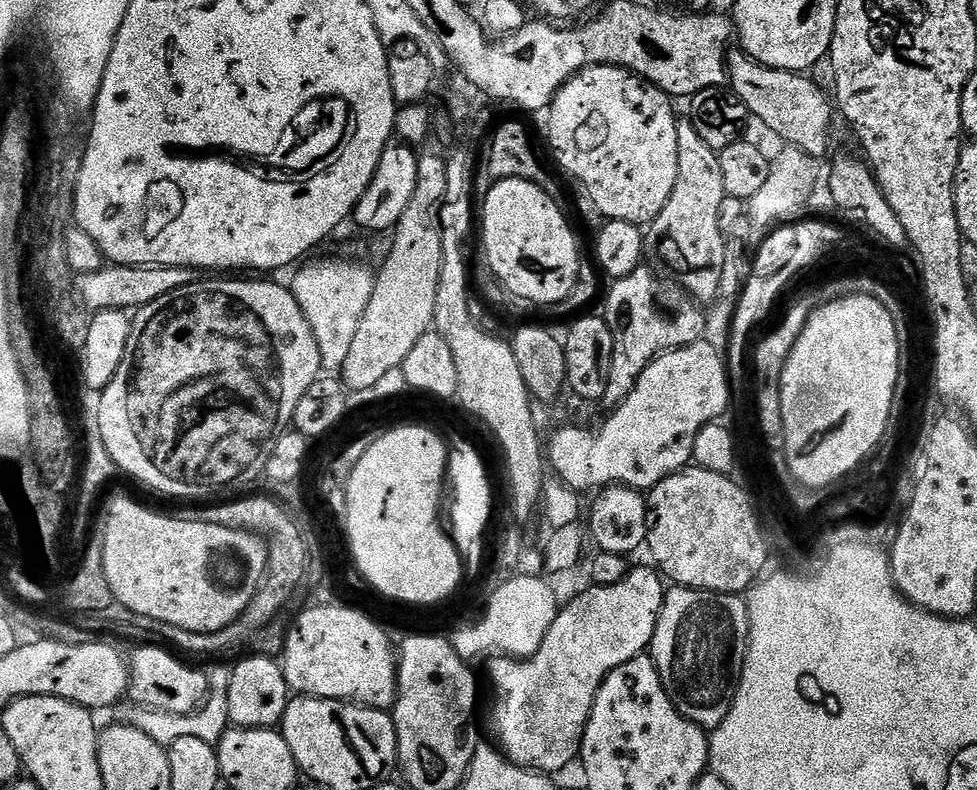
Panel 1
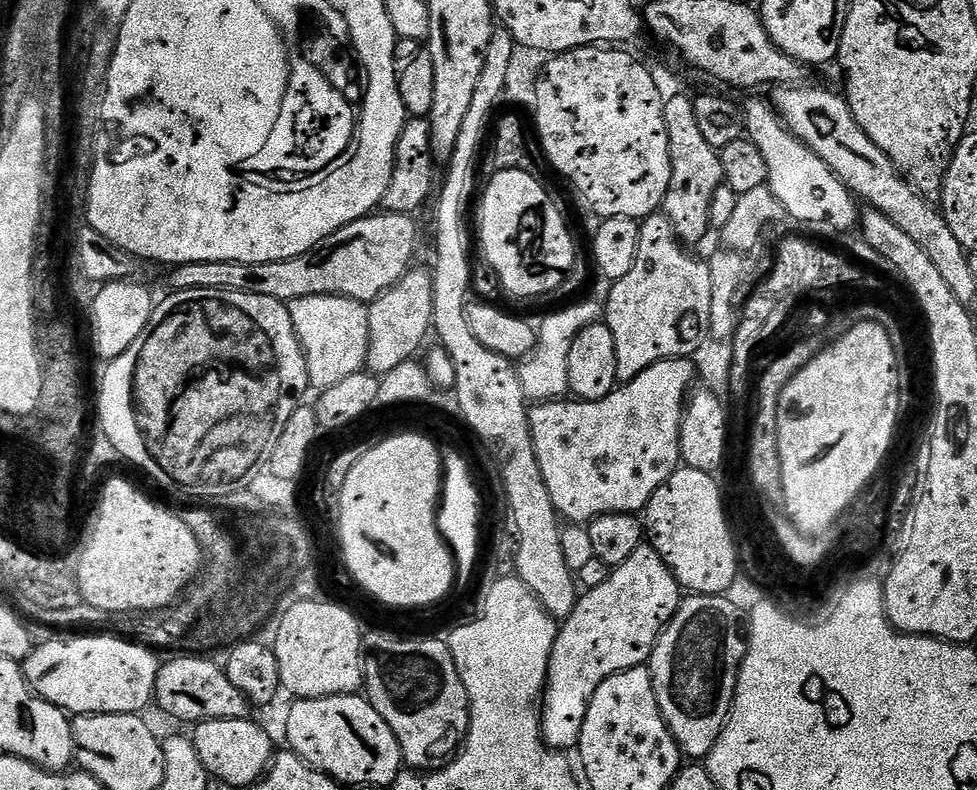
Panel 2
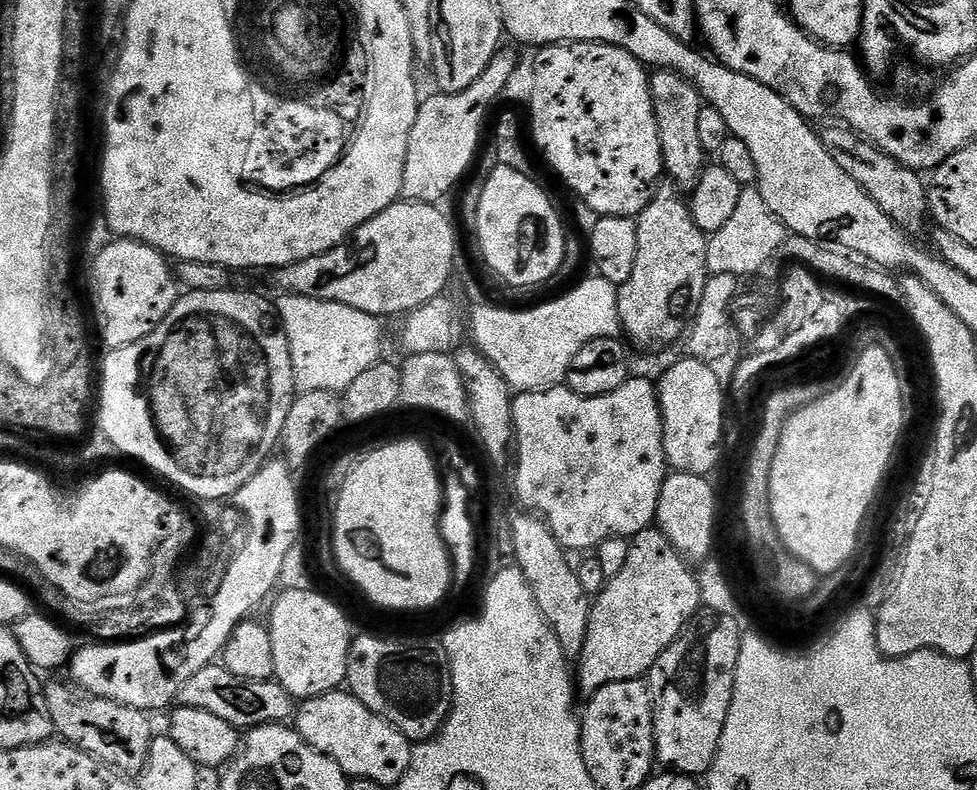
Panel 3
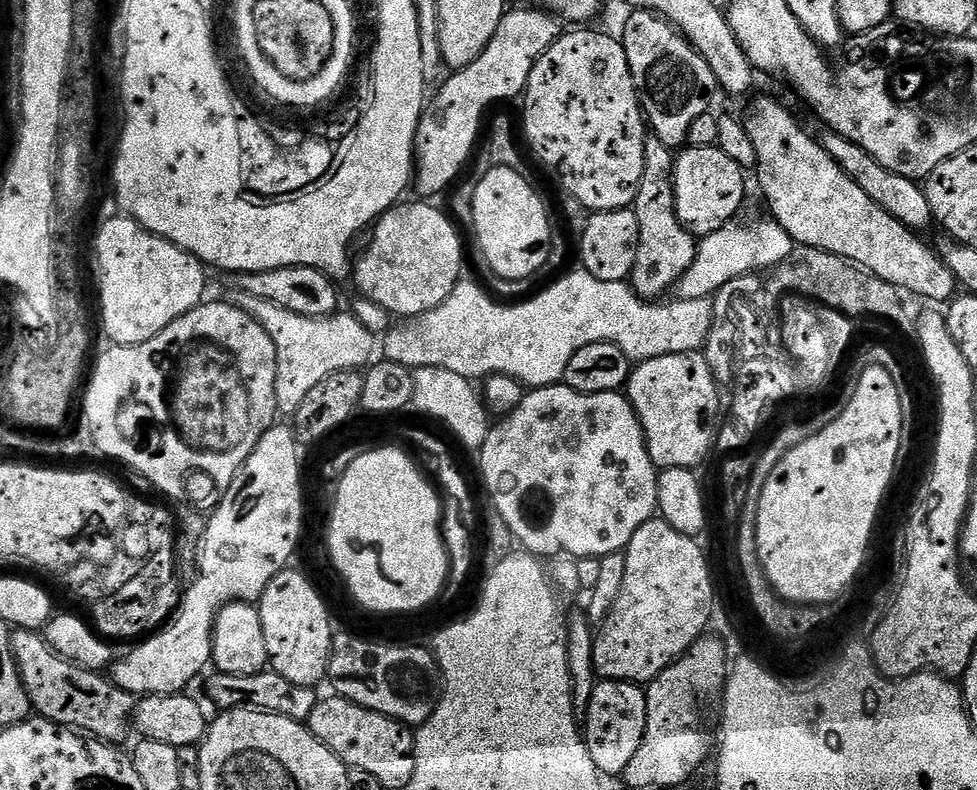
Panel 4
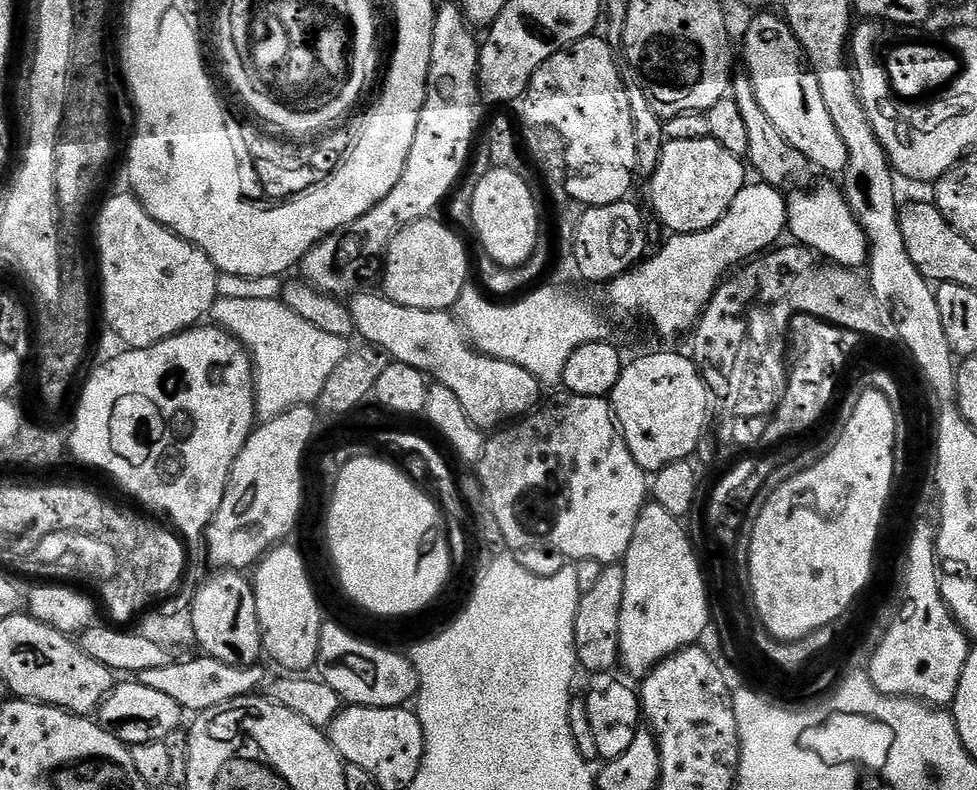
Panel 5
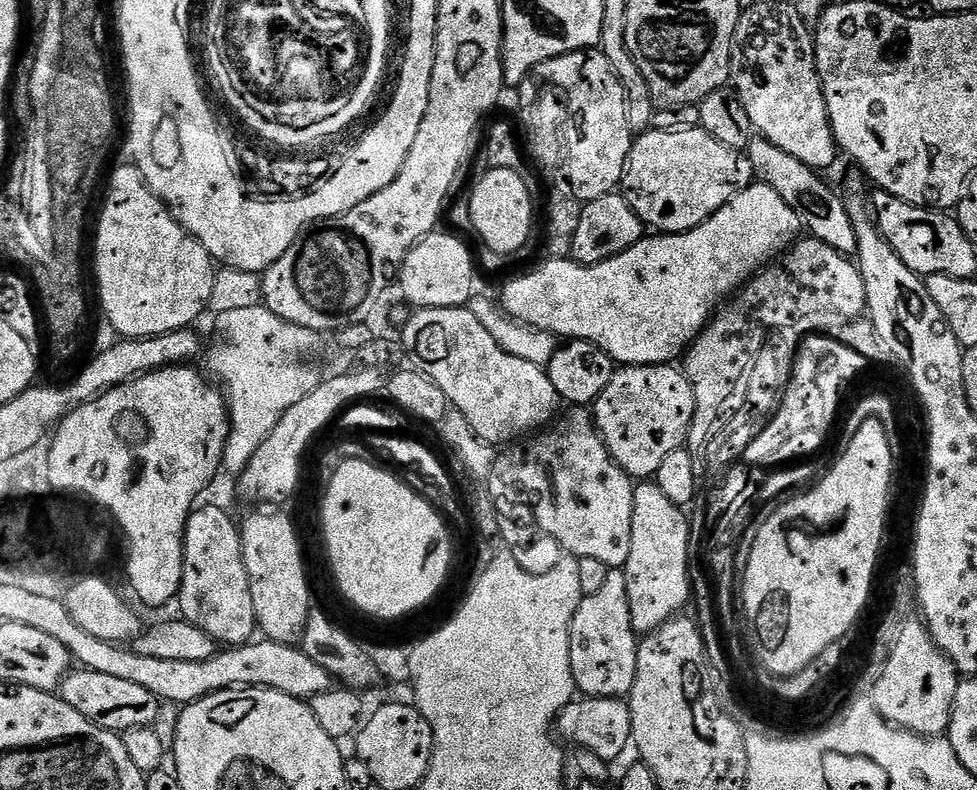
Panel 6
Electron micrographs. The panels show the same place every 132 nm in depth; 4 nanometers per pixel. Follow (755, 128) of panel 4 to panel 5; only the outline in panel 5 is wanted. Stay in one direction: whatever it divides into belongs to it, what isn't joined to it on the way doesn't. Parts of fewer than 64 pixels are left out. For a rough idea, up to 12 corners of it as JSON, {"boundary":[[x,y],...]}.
{"boundary":[[843,191],[787,197],[797,245],[842,268],[868,263],[868,239]]}

